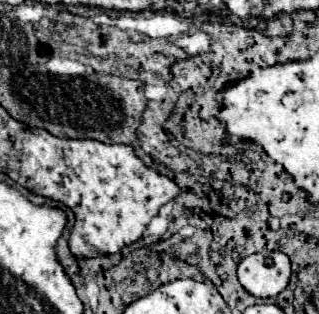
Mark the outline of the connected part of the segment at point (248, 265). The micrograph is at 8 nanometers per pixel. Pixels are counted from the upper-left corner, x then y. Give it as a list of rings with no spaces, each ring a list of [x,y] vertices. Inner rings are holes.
[[[279,250],[251,254],[239,262],[237,278],[241,286],[255,298],[273,298],[289,284],[289,256]]]

